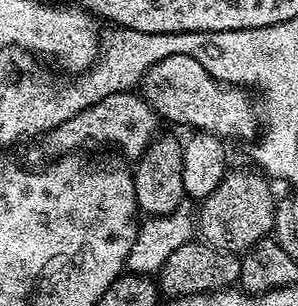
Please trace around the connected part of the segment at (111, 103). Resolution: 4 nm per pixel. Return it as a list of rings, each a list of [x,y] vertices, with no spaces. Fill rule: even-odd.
[[[136,91],[116,92],[99,102],[89,104],[75,118],[55,126],[49,132],[38,135],[25,152],[24,163],[44,166],[56,162],[62,156],[80,153],[80,148],[118,148],[125,156],[136,158],[158,135],[159,117],[153,108]]]

